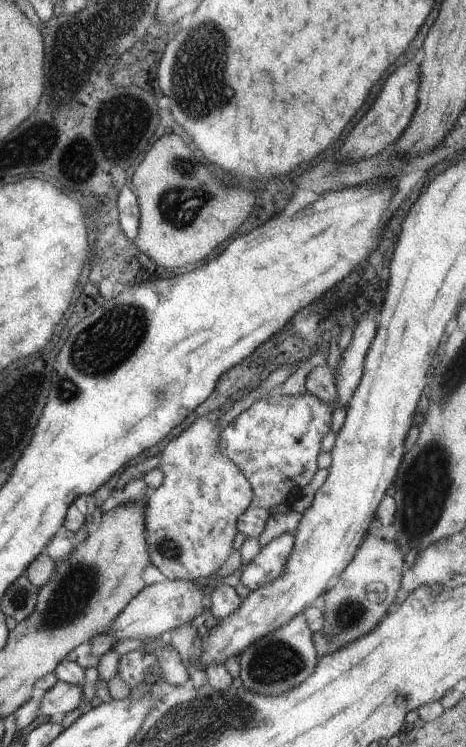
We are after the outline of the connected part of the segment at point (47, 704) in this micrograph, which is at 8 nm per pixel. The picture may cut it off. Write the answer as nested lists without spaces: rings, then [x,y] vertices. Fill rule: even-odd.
[[[59,681],[39,700],[39,716],[50,718],[50,721],[61,722],[65,715],[82,704],[82,687]]]

